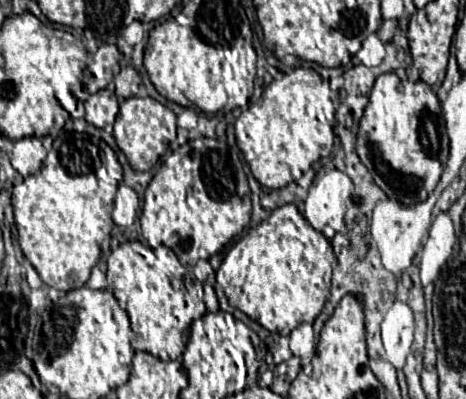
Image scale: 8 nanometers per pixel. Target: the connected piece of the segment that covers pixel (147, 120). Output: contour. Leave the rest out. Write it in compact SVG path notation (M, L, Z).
M133 96L133 98L127 98L121 102L117 120L113 125L113 134L117 140L117 146L123 150L129 164L133 166L133 170L145 172L157 164L157 160L169 148L170 142L176 139L177 116L167 106L163 106L161 102L157 102L153 98Z

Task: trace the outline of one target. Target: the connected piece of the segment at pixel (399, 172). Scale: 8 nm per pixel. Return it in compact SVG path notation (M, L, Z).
M395 72L381 74L375 80L369 104L359 122L355 150L375 184L387 196L395 196L401 204L427 200L449 158L449 138L437 94L423 80L401 80Z

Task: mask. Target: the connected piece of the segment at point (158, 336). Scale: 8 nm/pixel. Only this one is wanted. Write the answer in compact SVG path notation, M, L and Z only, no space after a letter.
M128 241L107 258L106 278L109 290L129 314L135 332L133 348L157 358L167 352L169 360L177 360L187 346L189 324L207 312L203 284L191 274L191 268L183 266L173 250L165 246L157 248L155 254L138 241Z

